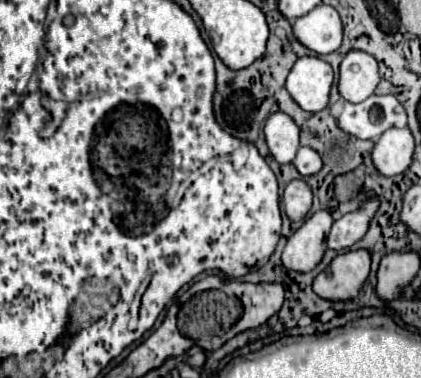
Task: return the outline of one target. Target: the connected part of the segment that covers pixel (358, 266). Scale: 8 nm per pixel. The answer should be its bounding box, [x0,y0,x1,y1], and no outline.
[314,251,370,301]

